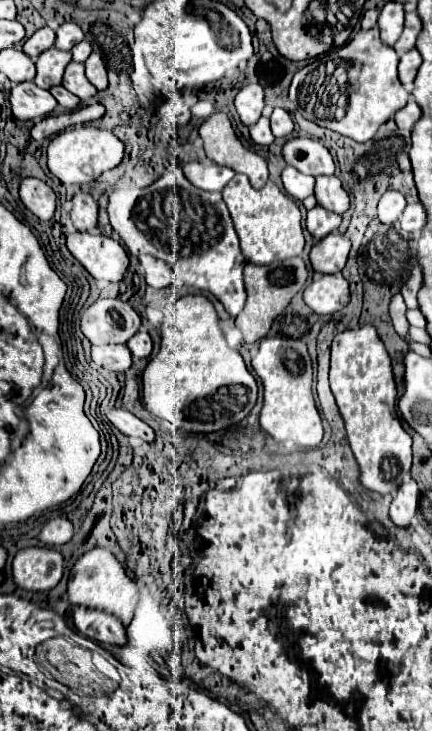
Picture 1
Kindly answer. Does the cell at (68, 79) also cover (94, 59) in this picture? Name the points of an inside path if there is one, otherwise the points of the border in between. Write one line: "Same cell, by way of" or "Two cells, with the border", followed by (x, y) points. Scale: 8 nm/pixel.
Two cells, with the border (84, 63), (85, 74), (87, 75), (88, 81), (93, 86), (95, 86), (95, 88), (98, 91)

